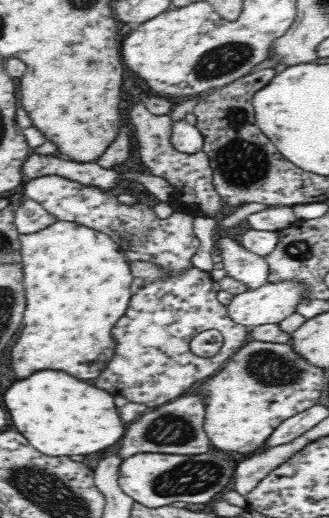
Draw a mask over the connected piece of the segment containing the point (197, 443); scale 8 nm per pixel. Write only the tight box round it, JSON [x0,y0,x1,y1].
[120,392,213,460]

